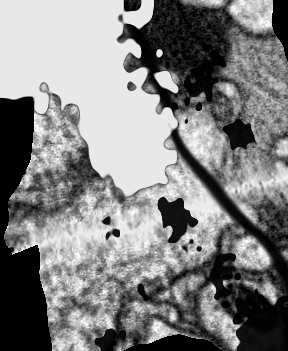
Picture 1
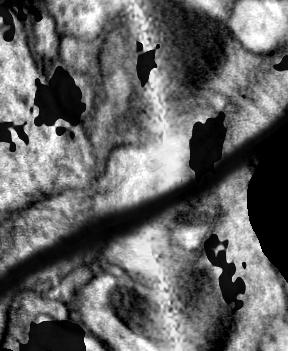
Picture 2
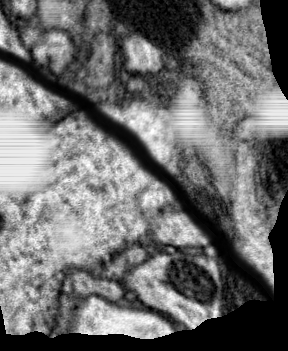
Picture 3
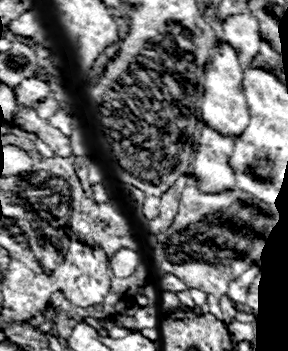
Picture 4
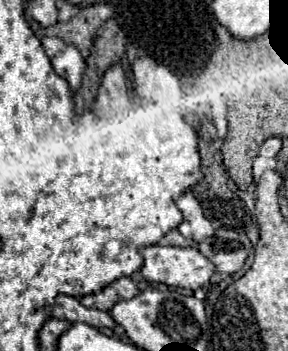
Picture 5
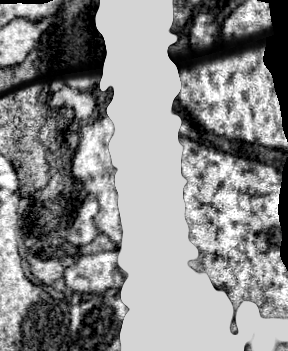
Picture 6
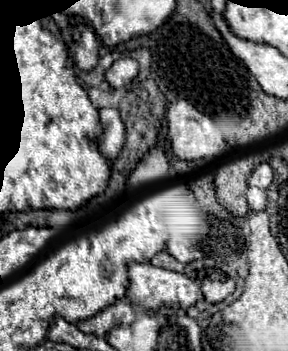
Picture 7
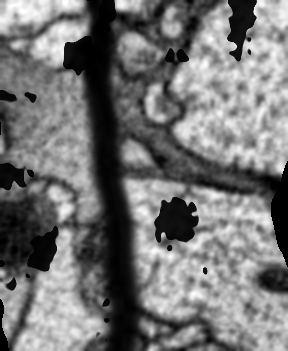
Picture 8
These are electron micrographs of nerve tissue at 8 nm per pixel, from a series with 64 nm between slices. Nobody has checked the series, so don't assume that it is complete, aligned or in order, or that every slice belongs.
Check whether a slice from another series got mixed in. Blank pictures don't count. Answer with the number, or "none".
4

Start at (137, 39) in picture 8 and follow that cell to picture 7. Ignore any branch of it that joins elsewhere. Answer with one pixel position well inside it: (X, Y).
(120, 75)

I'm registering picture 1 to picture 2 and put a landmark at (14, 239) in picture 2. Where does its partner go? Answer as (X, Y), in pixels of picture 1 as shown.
(56, 202)

